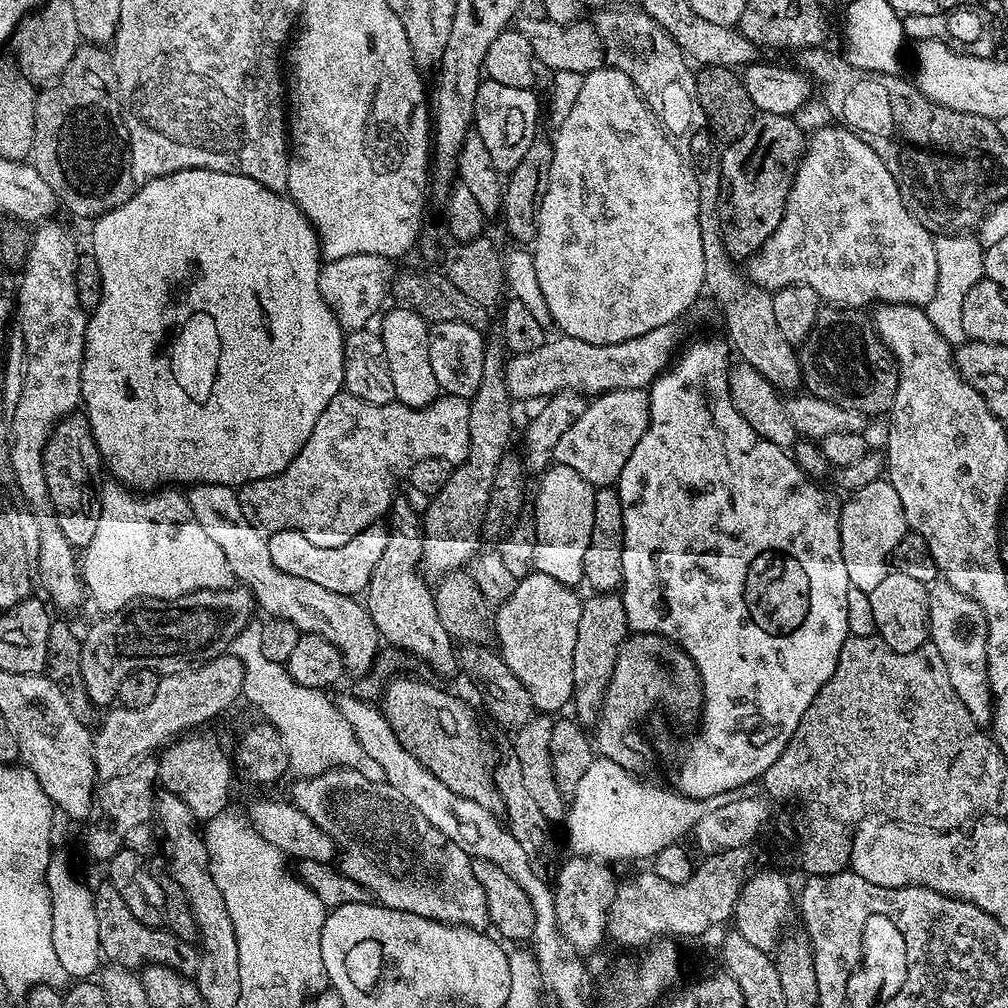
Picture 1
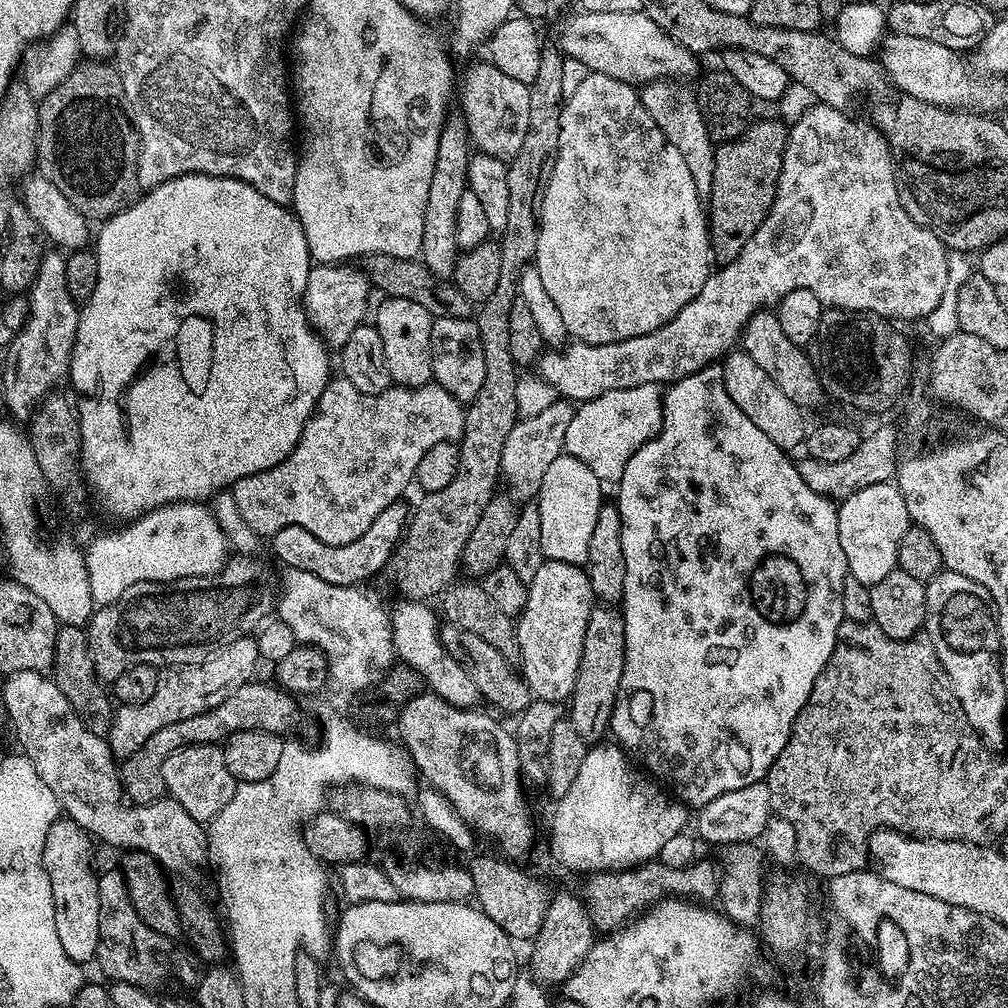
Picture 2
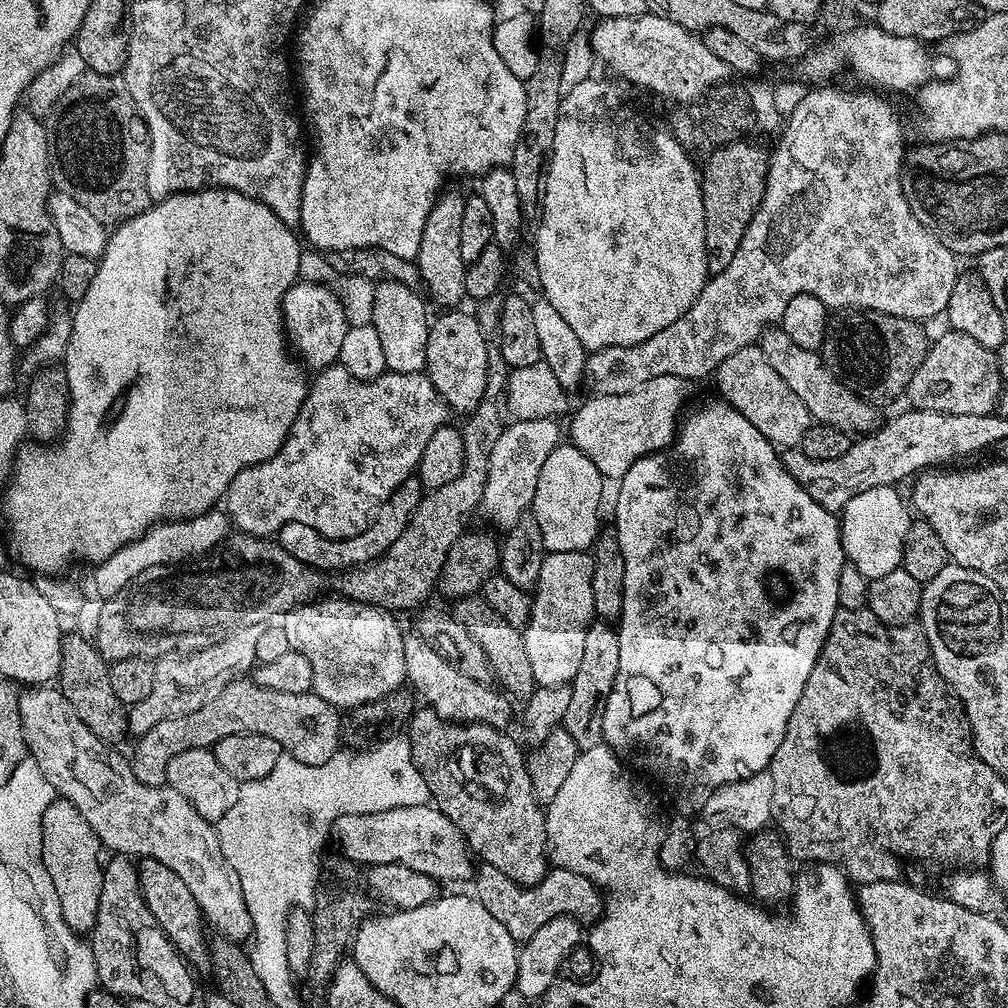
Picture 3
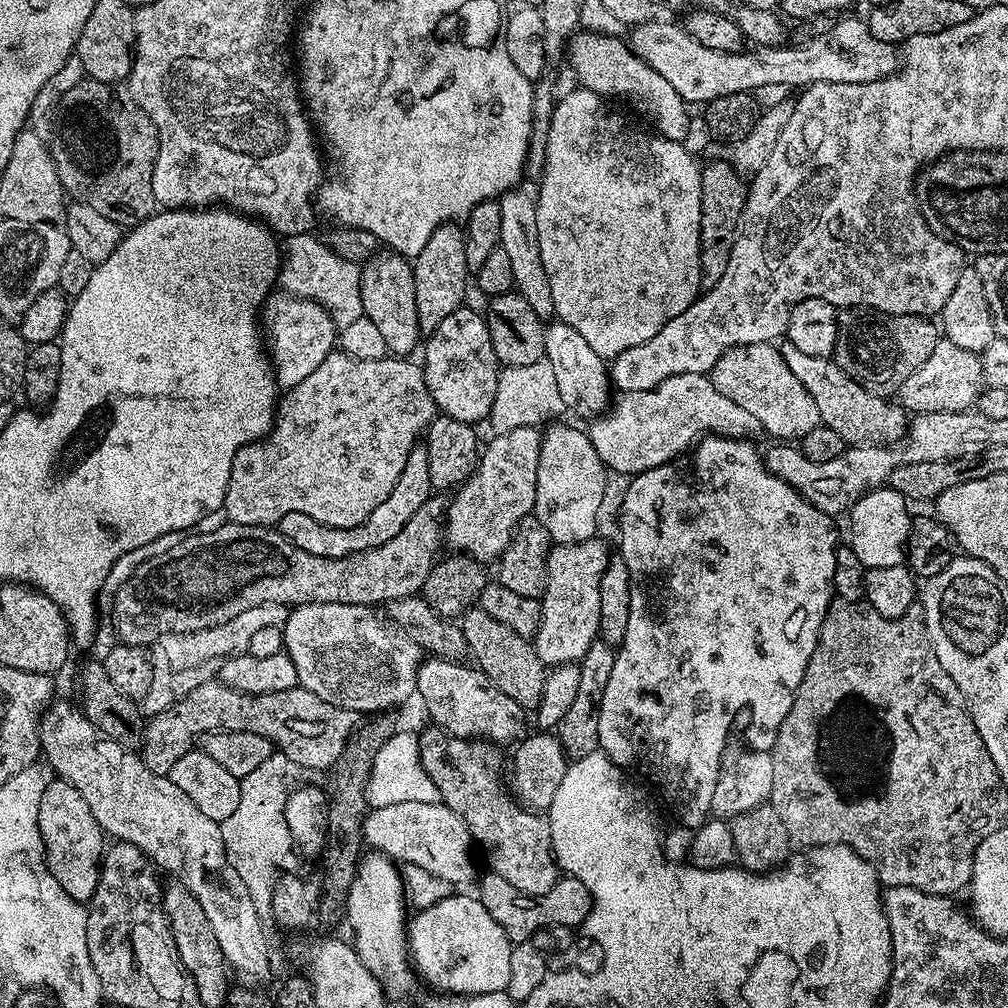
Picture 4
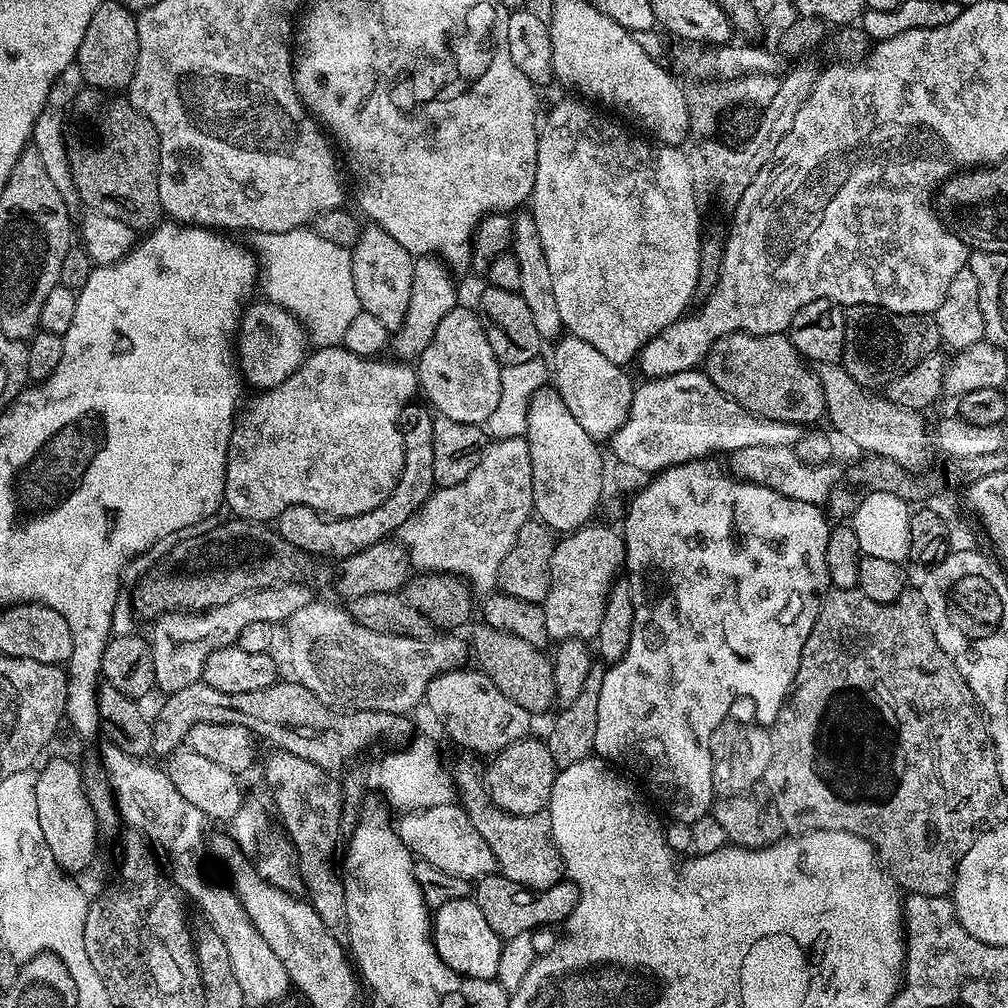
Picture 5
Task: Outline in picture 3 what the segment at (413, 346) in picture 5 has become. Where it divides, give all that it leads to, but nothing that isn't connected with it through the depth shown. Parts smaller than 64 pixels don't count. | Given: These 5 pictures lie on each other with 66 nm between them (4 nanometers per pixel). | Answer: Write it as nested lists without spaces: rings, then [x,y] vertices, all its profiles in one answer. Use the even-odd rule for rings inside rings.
[[[441,191],[437,195],[434,206],[426,218],[426,226],[422,230],[422,242],[414,261],[416,268],[420,272],[423,287],[428,287],[427,295],[437,300],[440,306],[456,306],[459,300],[465,299],[464,287],[466,286],[466,265],[462,262],[460,252],[460,232],[462,230],[462,210],[464,209],[465,197],[459,196],[456,192]]]

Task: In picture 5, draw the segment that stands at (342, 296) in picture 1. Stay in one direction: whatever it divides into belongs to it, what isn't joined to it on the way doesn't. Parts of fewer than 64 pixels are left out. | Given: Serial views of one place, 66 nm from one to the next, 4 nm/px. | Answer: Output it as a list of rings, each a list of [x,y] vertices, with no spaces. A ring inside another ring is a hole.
[[[265,298],[259,300],[257,304],[249,303],[240,317],[240,327],[234,337],[234,356],[241,377],[263,390],[278,386],[299,370],[309,351],[310,340],[304,325],[295,316]]]

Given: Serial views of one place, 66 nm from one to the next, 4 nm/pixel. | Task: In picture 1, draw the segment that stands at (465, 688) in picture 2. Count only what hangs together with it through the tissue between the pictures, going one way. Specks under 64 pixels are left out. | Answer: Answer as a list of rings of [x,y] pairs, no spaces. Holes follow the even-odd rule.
[[[400,499],[392,501],[392,524],[388,528],[386,551],[378,566],[374,566],[374,574],[366,589],[366,607],[370,618],[374,618],[374,626],[380,631],[380,639],[385,645],[401,648],[407,655],[427,662],[433,673],[441,672],[448,676],[452,672],[452,660],[454,664],[454,637],[442,626],[433,589],[430,584],[428,588],[429,581],[420,573],[424,558],[422,516],[419,511],[412,509],[410,501]]]

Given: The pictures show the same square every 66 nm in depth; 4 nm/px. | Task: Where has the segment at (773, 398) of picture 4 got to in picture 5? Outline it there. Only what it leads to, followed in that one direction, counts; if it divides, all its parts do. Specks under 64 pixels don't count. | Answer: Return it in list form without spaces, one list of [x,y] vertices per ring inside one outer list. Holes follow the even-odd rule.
[[[731,332],[730,335],[724,336],[720,340],[715,340],[712,343],[712,349],[708,351],[708,358],[706,361],[706,374],[714,382],[714,386],[718,386],[718,390],[722,390],[722,394],[729,396],[734,402],[738,402],[748,412],[753,412],[755,416],[765,416],[768,420],[777,420],[778,422],[786,422],[787,424],[798,424],[801,426],[807,426],[812,424],[816,419],[825,415],[824,411],[824,395],[822,394],[822,386],[820,385],[820,379],[817,378],[815,371],[810,370],[808,372],[809,365],[806,363],[803,356],[796,351],[791,340],[787,335],[781,334],[778,336],[755,336],[749,332]]]

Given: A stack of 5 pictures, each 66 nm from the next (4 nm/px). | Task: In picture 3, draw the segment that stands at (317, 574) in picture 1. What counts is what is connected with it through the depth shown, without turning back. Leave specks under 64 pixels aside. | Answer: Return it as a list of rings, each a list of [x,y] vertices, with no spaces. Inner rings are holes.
[[[419,479],[404,480],[402,486],[398,486],[398,490],[394,490],[394,494],[390,494],[390,498],[386,498],[384,505],[373,514],[366,530],[362,530],[362,534],[354,534],[354,538],[342,538],[341,540],[326,538],[326,534],[318,534],[318,530],[314,530],[314,526],[306,526],[303,522],[286,522],[278,533],[279,547],[294,554],[294,558],[298,558],[298,562],[325,574],[339,574],[349,568],[356,568],[360,564],[369,564],[371,560],[376,560],[382,554],[386,554],[386,550],[390,550],[390,546],[394,546],[394,542],[402,534],[402,530],[406,530],[418,502],[424,494],[425,489]]]

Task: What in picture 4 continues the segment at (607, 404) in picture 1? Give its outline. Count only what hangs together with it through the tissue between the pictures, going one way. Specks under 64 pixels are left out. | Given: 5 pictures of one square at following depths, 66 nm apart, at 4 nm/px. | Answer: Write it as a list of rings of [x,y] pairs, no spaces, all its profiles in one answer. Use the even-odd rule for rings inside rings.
[[[678,374],[656,388],[625,392],[619,399],[591,421],[587,434],[605,469],[612,474],[621,472],[624,478],[685,455],[705,434],[752,438],[761,431],[758,418],[714,390],[714,382],[705,374]]]

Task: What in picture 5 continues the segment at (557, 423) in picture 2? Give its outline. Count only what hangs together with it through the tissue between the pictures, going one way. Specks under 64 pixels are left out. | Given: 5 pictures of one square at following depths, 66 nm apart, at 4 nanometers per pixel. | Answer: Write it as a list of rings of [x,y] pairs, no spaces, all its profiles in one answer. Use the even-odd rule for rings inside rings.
[[[524,436],[493,439],[485,447],[478,466],[474,466],[474,470],[470,470],[462,482],[433,491],[428,501],[402,525],[398,540],[404,545],[408,563],[413,569],[420,572],[449,572],[468,581],[473,593],[491,594],[497,591],[496,575],[502,566],[502,558],[506,558],[506,550],[514,546],[518,530],[522,530],[524,523],[533,515],[533,498],[534,482],[527,439]]]

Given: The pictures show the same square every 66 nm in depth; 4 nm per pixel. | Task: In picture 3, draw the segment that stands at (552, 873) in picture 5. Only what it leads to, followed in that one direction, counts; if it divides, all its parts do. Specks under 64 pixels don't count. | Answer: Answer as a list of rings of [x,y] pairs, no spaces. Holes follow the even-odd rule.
[[[420,706],[412,713],[406,735],[412,744],[412,757],[426,778],[426,786],[432,795],[431,803],[440,809],[454,826],[464,835],[469,849],[483,863],[502,870],[506,878],[525,886],[539,883],[550,871],[548,859],[548,835],[546,834],[546,815],[541,801],[537,800],[527,763],[523,759],[515,760],[512,756],[492,756],[488,760],[488,748],[508,748],[512,740],[507,731],[489,724],[455,724],[442,718],[434,709]]]

